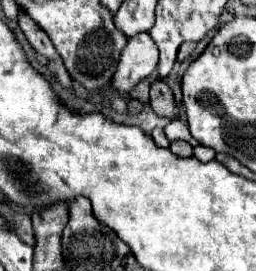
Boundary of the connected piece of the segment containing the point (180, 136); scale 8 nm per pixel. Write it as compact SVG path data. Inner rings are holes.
M172 120L164 128L164 132L169 142L175 142L175 140L185 140L185 142L189 142L191 146L195 146L195 138L191 138L187 124L179 120Z

